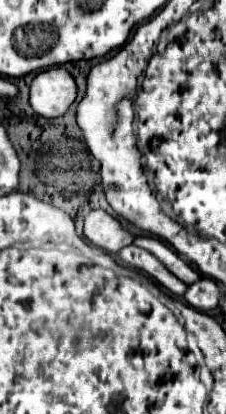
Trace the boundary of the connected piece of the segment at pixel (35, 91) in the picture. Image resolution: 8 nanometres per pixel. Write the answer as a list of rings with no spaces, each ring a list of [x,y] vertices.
[[[51,67],[35,75],[29,91],[29,105],[41,117],[63,115],[77,97],[77,85],[63,67]]]

